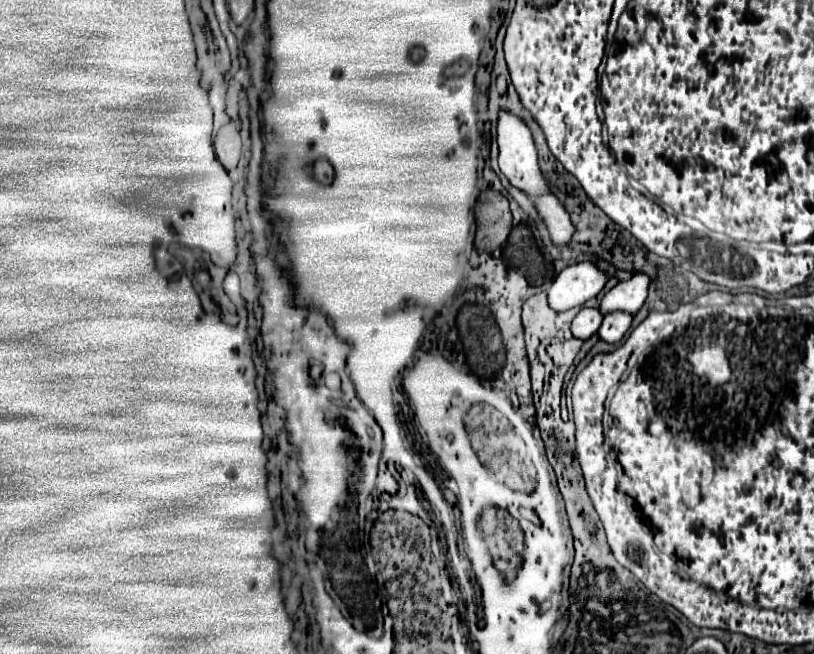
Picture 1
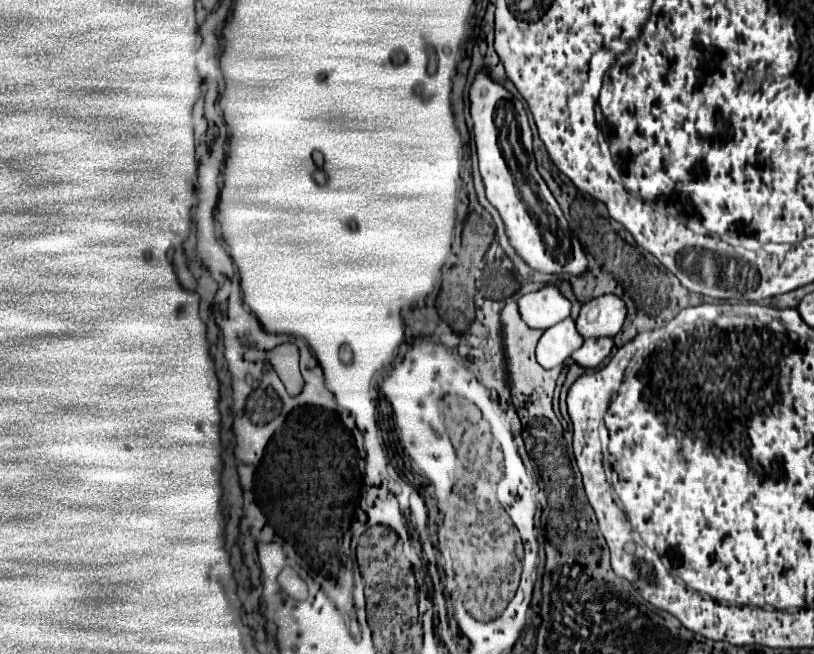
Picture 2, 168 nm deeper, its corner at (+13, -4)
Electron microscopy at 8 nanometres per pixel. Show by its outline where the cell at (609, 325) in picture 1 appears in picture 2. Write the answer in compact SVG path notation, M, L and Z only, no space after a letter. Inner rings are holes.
M612 337L586 339L584 345L572 355L572 359L582 367L596 367L610 355L612 347L614 347L614 339Z

